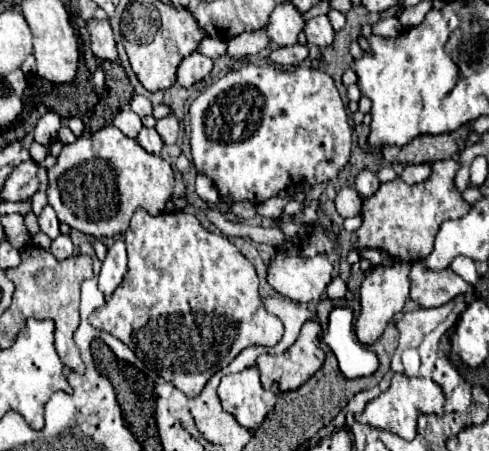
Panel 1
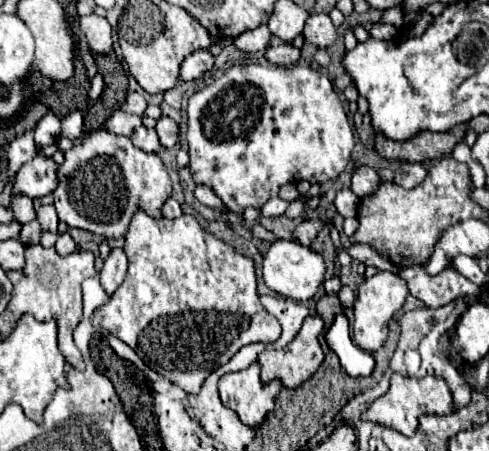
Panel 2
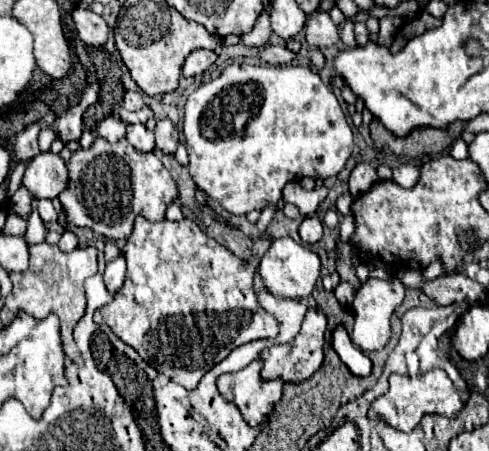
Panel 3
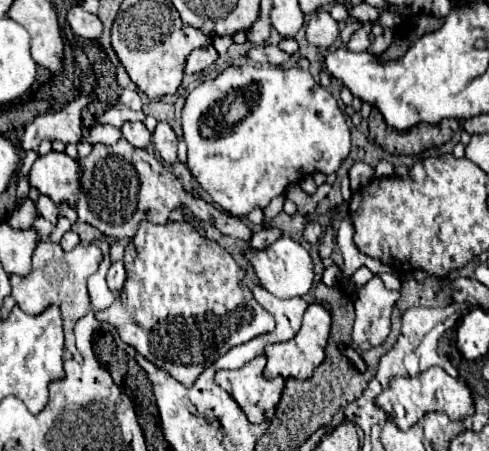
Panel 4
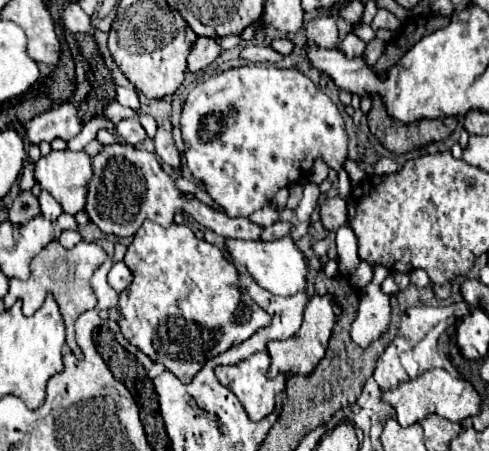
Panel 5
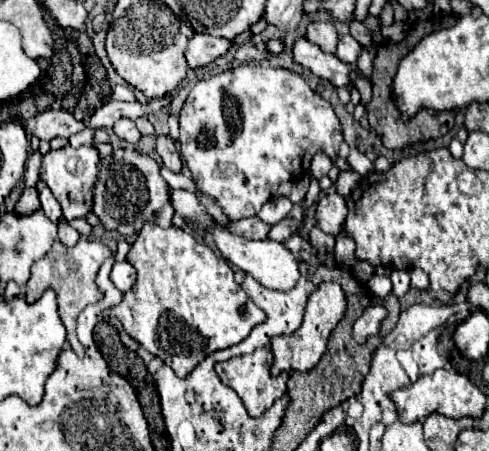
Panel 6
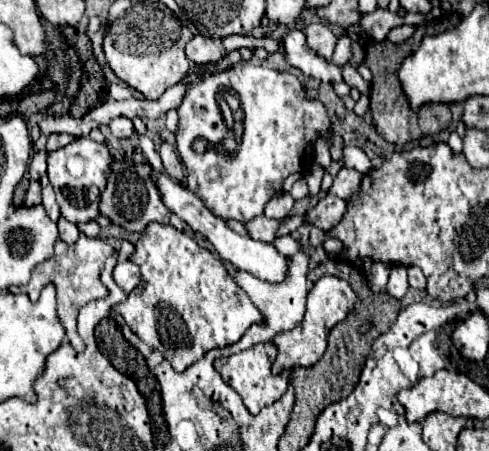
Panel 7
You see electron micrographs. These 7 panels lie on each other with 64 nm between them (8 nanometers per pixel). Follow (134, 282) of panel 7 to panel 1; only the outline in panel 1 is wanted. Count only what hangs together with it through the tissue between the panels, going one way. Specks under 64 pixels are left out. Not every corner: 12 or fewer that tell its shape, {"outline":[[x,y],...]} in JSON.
{"outline":[[120,236],[108,248],[98,276],[108,298],[126,274],[126,246]]}

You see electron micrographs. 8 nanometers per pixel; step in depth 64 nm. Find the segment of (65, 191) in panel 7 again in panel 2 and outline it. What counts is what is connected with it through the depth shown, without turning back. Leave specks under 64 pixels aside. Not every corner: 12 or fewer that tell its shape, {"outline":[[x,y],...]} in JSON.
{"outline":[[36,156],[16,172],[12,196],[36,198],[58,184],[52,158]]}

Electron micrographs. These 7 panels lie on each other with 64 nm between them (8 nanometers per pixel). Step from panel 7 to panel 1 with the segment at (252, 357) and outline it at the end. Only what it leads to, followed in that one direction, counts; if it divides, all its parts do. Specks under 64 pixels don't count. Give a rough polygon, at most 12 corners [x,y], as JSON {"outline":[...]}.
{"outline":[[258,368],[224,376],[222,408],[256,430],[274,408],[278,390],[260,386]]}

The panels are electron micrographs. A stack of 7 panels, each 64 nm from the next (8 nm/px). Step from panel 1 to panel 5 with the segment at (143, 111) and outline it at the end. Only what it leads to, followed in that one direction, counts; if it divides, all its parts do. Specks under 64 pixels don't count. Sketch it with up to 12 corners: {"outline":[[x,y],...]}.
{"outline":[[118,88],[116,100],[122,106],[140,110],[138,94],[130,88]]}

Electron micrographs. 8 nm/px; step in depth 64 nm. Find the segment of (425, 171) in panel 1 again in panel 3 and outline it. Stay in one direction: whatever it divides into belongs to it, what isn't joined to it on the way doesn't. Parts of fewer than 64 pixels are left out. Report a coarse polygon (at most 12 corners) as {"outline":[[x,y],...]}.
{"outline":[[402,162],[394,170],[394,182],[414,188],[420,180],[416,164]]}

